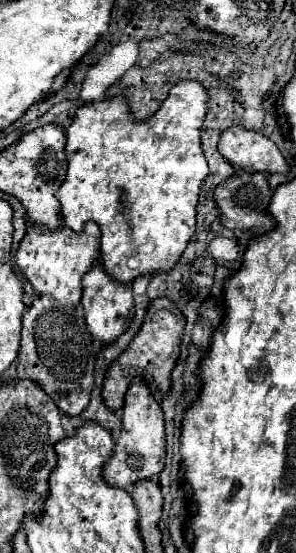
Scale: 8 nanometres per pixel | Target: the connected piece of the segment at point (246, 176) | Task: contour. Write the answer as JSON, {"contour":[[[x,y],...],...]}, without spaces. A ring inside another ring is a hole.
{"contour":[[[235,171],[235,175],[221,181],[213,189],[213,197],[215,197],[215,205],[219,209],[223,227],[227,227],[227,229],[253,229],[255,227],[255,231],[259,231],[259,233],[273,229],[273,219],[267,213],[271,191],[269,191],[265,175]]]}

